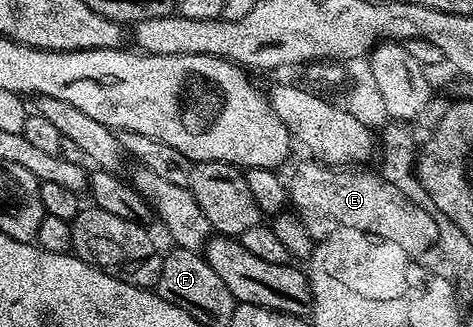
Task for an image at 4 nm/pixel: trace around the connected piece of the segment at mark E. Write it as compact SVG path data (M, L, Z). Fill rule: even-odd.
M308 160L301 161L294 167L293 174L287 177L287 188L292 212L297 214L297 218L303 223L303 227L307 227L312 237L320 239L340 229L354 229L368 233L370 237L390 241L402 254L428 254L432 250L437 238L433 214L411 203L411 200L407 199L407 196L403 195L397 187L393 187L387 179L381 177L380 172L373 170L372 173L371 170L365 169L369 167L327 165L324 161Z

